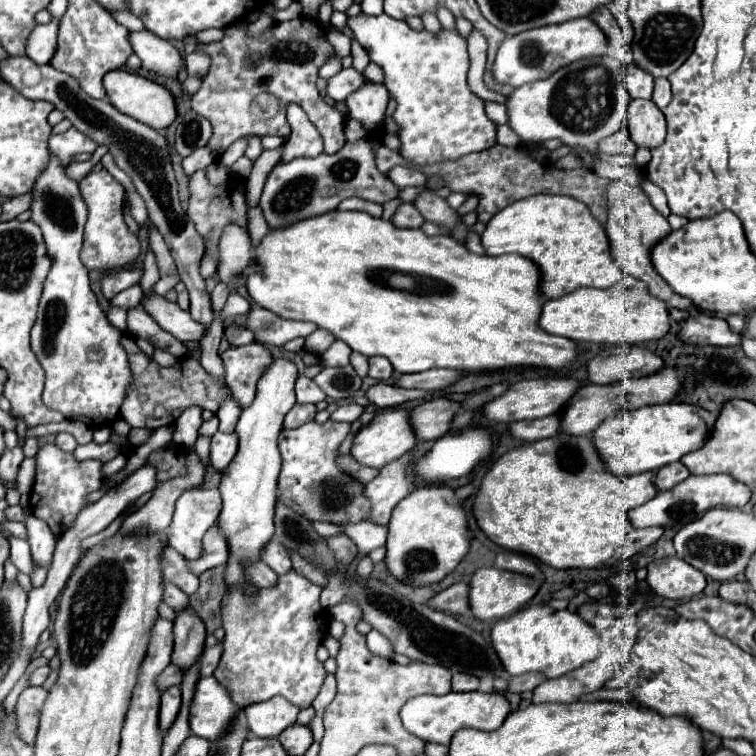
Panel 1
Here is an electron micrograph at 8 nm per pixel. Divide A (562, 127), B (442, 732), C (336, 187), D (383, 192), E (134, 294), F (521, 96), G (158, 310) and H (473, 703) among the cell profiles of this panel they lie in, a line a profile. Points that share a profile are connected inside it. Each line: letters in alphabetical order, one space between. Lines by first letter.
A F
B H
C D
E
G

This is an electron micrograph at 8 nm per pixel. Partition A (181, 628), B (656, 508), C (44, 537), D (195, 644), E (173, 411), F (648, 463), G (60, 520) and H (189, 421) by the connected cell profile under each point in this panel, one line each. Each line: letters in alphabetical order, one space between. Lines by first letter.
A D
B
C
E
F
G
H

